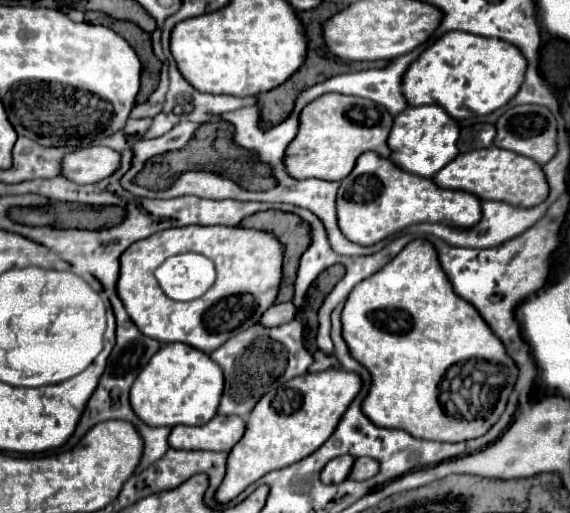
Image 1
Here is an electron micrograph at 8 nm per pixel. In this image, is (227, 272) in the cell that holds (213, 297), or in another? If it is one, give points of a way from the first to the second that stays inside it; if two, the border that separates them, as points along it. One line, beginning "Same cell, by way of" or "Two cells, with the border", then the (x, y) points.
Same cell, by way of (222, 285)

